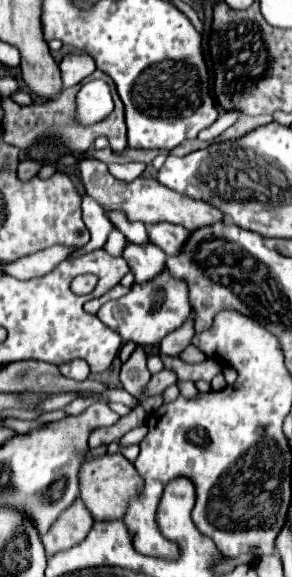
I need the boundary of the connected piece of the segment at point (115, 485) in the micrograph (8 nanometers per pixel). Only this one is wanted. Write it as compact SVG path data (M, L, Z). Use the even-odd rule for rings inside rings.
M120 452L118 454L104 454L102 458L92 460L90 456L82 464L80 470L80 498L84 500L86 508L92 512L94 520L122 520L124 512L128 510L128 500L140 496L144 490L144 480L136 472L134 464L128 462Z

